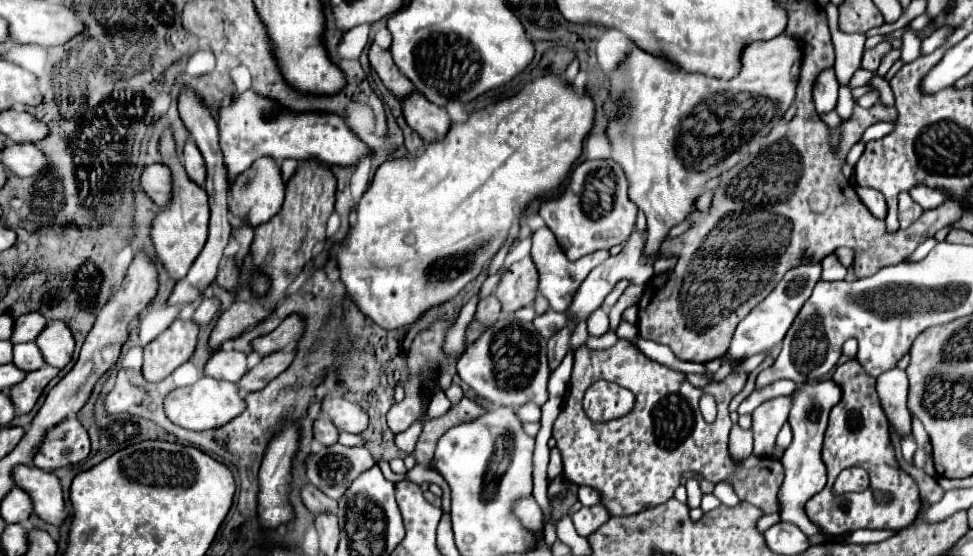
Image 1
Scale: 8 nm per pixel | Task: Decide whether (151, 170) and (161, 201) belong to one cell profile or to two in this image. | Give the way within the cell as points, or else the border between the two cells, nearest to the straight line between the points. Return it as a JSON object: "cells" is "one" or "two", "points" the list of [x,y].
{"cells":"one","points":[[154,196]]}

